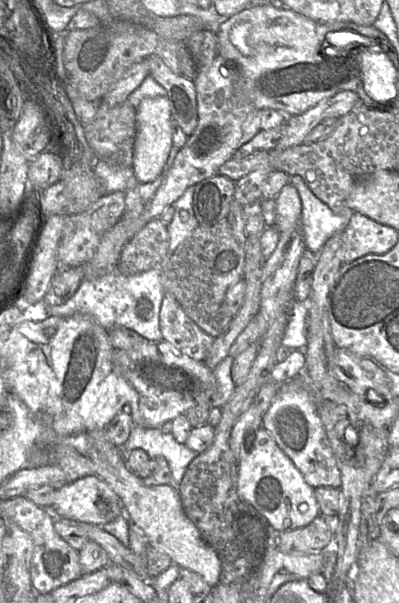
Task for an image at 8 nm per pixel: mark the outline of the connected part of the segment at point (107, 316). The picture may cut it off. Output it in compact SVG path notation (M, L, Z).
M154 268L135 275L125 275L116 270L93 280L83 280L74 295L62 305L48 308L48 316L87 316L105 329L125 327L149 341L162 341L160 309L164 296L161 269Z

